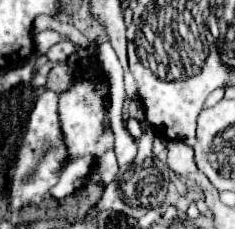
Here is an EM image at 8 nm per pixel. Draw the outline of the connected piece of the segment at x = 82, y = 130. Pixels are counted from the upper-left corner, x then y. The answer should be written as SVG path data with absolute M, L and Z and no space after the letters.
M88 64L82 70L74 72L74 82L68 90L60 94L58 102L58 120L60 120L60 132L66 144L66 160L64 164L70 164L78 158L92 156L98 160L104 152L114 148L114 132L112 126L104 124L104 118L110 112L110 98L108 98L108 84L104 82L104 74L100 66Z

